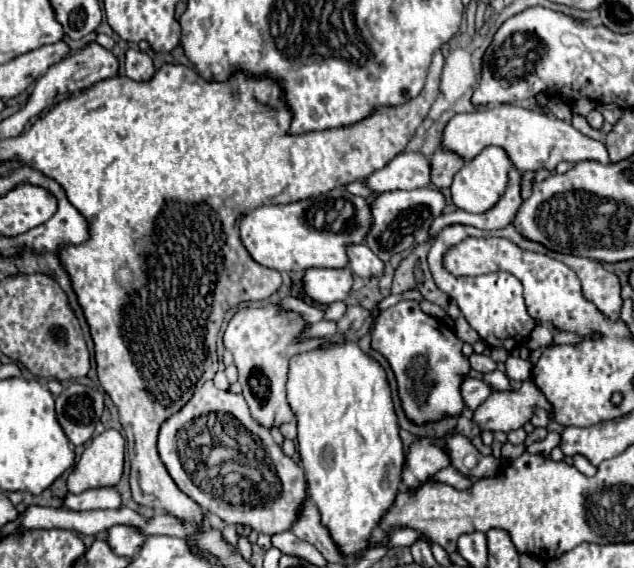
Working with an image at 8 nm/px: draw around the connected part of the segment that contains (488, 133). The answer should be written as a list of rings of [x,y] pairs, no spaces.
[[[500,104],[496,108],[488,108],[482,112],[456,114],[444,128],[442,148],[460,154],[466,160],[478,156],[486,146],[504,148],[518,170],[532,170],[532,172],[542,168],[554,172],[558,162],[572,162],[572,164],[580,160],[596,160],[602,164],[610,162],[604,140],[594,140],[590,136],[584,136],[580,130],[576,130],[572,124],[564,120],[556,120],[542,112],[538,114],[534,110],[520,106]]]

